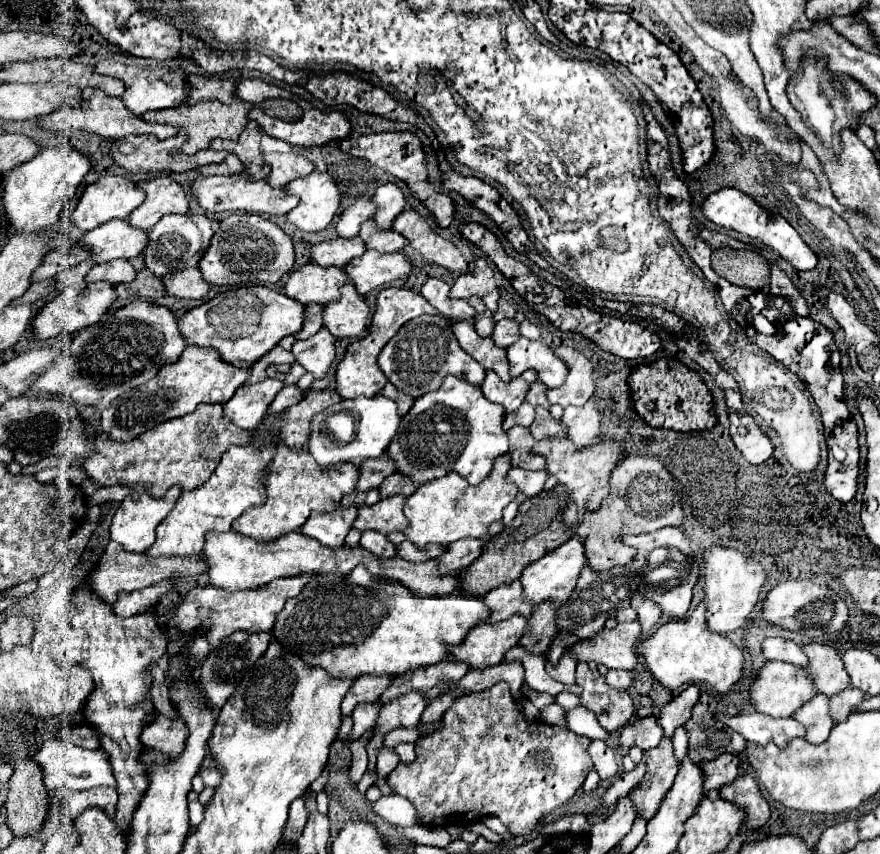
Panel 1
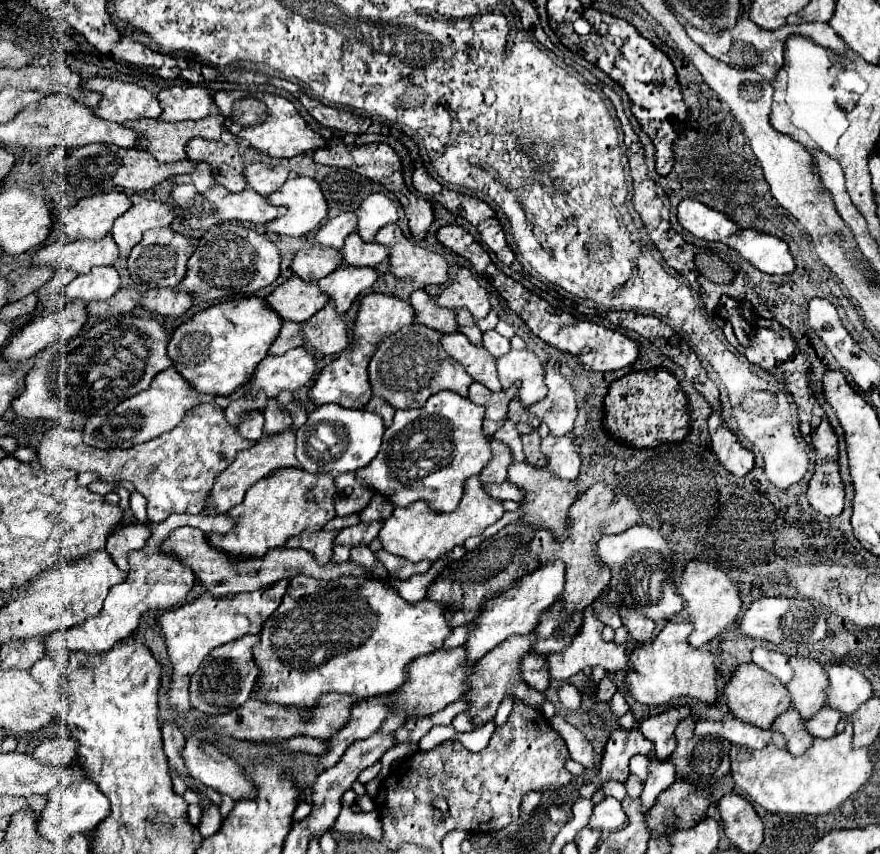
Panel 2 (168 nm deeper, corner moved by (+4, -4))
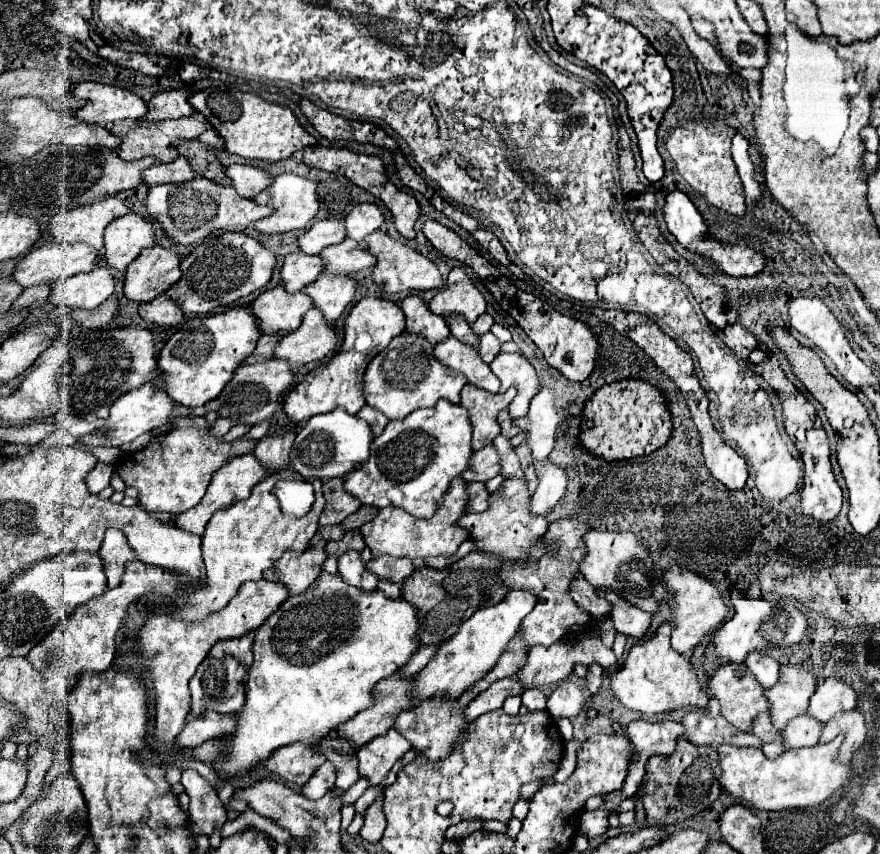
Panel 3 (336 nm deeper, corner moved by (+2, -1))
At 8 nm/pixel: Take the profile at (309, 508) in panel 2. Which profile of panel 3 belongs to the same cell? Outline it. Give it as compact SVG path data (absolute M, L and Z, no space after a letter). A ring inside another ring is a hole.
M271 475L263 481L259 481L251 497L231 505L229 509L217 511L203 535L203 561L205 561L205 577L197 581L189 581L193 587L189 587L185 593L175 597L153 597L153 601L147 601L147 609L151 613L175 613L185 621L203 621L207 615L223 609L233 595L239 591L243 581L259 581L261 573L269 569L285 551L303 553L309 547L309 541L317 533L317 517L321 515L321 509L325 507L321 481L311 481L315 487L315 503L311 511L297 519L291 515L283 515L279 509L279 501L273 499L273 481L277 475Z

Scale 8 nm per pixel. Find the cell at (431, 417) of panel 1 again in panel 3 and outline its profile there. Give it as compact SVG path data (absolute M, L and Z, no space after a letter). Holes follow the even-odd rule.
M439 401L433 409L417 409L405 421L389 421L369 449L369 461L345 473L343 489L359 499L361 505L377 509L401 507L417 519L429 519L449 483L469 467L469 457L473 455L469 417L461 405Z

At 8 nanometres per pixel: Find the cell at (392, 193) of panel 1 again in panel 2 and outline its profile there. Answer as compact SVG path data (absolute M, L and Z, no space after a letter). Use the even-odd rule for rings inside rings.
M375 192L363 200L357 210L359 226L357 232L365 242L373 242L379 228L397 222L397 204L383 192Z

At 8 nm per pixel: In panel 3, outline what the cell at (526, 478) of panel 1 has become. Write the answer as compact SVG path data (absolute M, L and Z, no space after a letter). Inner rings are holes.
M467 483L467 491L469 491L469 503L465 507L465 513L477 513L477 511L485 511L487 509L487 489L483 483Z

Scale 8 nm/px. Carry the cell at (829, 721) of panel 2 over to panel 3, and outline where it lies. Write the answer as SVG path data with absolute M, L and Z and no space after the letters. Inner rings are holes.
M799 715L787 723L781 731L781 743L785 749L799 749L799 747L813 747L819 741L821 723L813 721L809 715Z

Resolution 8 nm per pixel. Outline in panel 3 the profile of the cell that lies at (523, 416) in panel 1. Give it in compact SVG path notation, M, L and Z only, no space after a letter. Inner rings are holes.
M497 435L497 437L493 439L493 447L495 447L497 453L499 453L501 475L503 475L505 479L509 479L509 477L523 479L523 471L521 471L521 465L519 465L519 457L515 455L509 439L503 437L503 435Z

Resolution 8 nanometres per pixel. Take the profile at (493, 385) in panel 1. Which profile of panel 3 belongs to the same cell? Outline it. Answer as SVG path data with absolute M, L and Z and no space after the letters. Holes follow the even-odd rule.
M465 385L461 391L461 407L469 411L469 421L473 425L473 451L479 451L481 447L489 445L501 431L497 423L497 413L501 409L507 409L513 401L517 389L507 389L505 393L489 393L483 389L477 389L475 385Z

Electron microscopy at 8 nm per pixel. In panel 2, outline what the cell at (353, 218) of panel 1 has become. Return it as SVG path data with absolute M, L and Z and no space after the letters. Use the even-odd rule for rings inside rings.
M341 212L339 216L327 220L315 234L315 242L319 246L331 246L331 248L343 248L345 238L355 232L357 228L357 214L355 212Z

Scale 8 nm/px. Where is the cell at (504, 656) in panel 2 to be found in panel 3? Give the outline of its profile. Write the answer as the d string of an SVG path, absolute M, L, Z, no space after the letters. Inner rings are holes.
M451 697L429 699L411 711L401 711L393 727L411 743L411 749L425 755L431 763L437 763L441 761L441 757L447 757L451 753L457 741L465 739L465 733L469 727L463 719L463 713L455 711L455 705L457 705L457 699L451 699Z

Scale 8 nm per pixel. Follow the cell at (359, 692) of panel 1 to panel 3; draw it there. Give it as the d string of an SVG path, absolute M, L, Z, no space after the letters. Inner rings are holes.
M203 713L203 715L187 715L185 727L177 735L175 743L179 747L195 749L209 739L225 737L235 729L235 715L221 713Z

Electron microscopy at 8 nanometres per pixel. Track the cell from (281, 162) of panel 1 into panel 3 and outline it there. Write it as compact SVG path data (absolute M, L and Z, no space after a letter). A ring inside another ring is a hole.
M229 165L225 175L233 181L233 187L241 197L255 197L259 189L265 189L273 181L265 171L251 165Z

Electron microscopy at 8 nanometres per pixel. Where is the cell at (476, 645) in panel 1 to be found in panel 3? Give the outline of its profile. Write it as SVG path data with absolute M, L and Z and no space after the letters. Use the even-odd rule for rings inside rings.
M393 675L377 683L375 687L377 689L373 689L373 707L363 709L361 713L357 713L357 717L351 717L349 721L345 721L345 725L337 727L337 733L343 739L353 741L357 747L369 743L381 733L387 733L387 729L393 727L395 717L401 711L407 711L411 703L413 679Z

